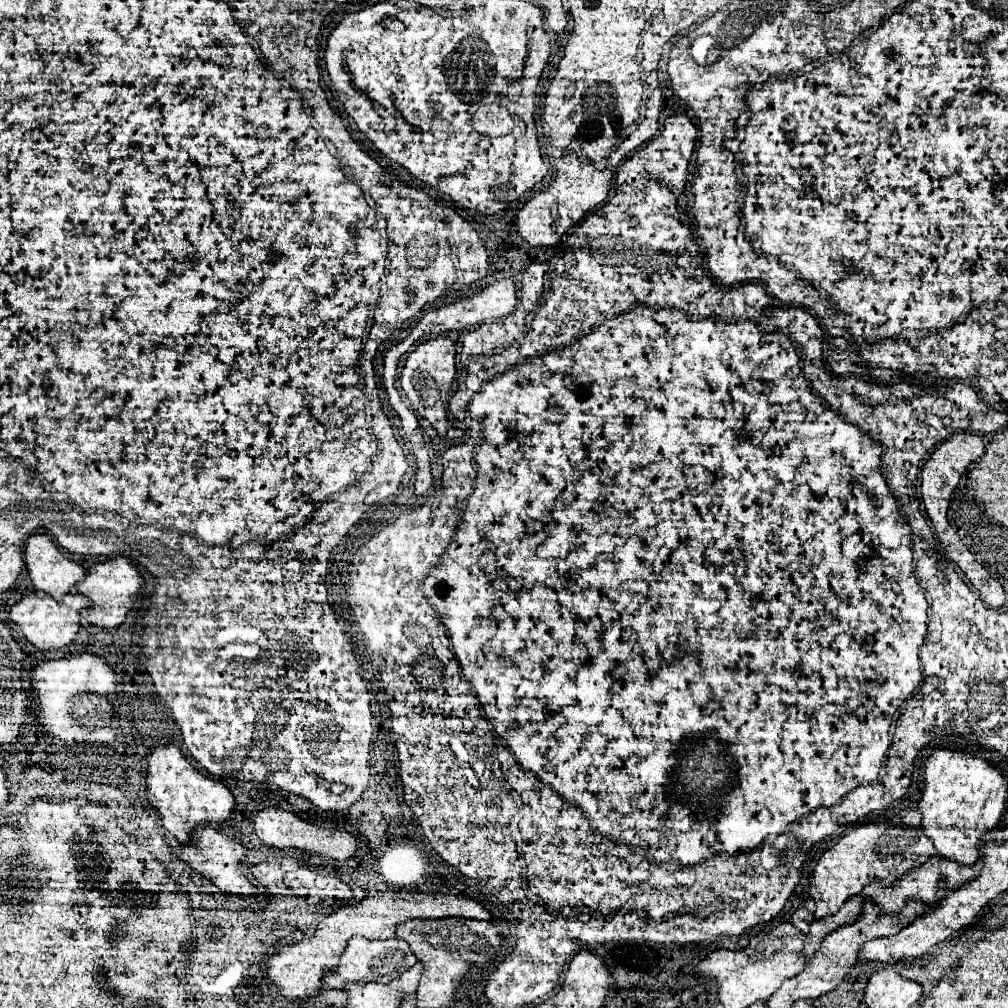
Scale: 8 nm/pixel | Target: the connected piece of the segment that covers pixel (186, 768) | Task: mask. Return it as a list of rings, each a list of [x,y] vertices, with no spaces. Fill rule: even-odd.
[[[157,744],[151,750],[151,758],[147,762],[147,800],[161,814],[163,826],[181,844],[189,844],[189,834],[197,824],[227,822],[235,806],[235,798],[229,788],[195,770],[175,744]]]

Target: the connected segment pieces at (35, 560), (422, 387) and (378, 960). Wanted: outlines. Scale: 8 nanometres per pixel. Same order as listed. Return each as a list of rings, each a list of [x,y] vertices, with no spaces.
[[[47,534],[29,536],[25,544],[25,564],[35,590],[55,600],[61,600],[81,578],[85,578],[83,568],[65,558]]]
[[[433,338],[433,340],[427,340],[423,344],[419,344],[407,358],[405,366],[403,366],[403,372],[401,372],[401,388],[403,392],[407,394],[409,400],[423,400],[427,398],[427,404],[429,408],[433,408],[433,414],[435,414],[435,422],[437,418],[441,418],[441,410],[443,410],[443,422],[447,419],[446,408],[441,406],[441,402],[449,400],[449,392],[451,392],[451,384],[454,383],[456,378],[456,349],[455,343],[451,338]]]
[[[351,938],[347,942],[345,952],[341,954],[341,964],[333,972],[323,974],[323,988],[343,988],[347,982],[391,982],[401,974],[401,970],[407,970],[413,966],[417,958],[411,954],[409,944],[405,944],[399,938],[389,938],[389,940],[365,940],[365,938]]]

